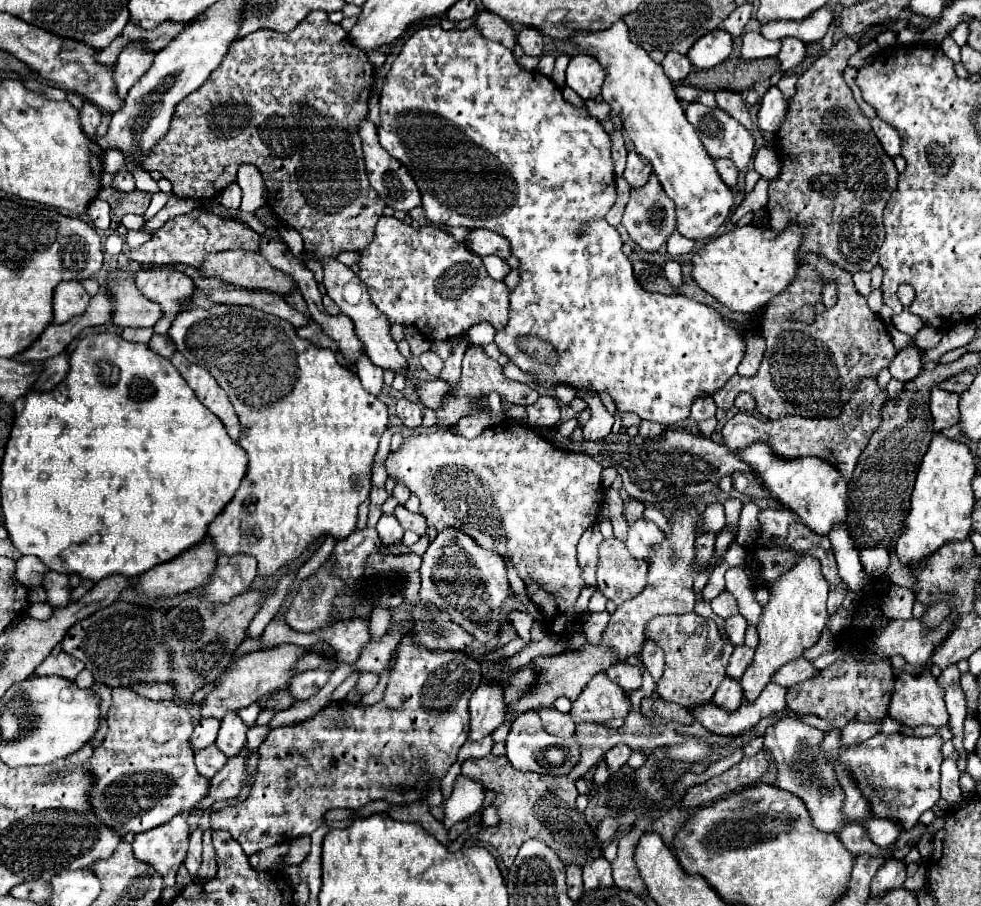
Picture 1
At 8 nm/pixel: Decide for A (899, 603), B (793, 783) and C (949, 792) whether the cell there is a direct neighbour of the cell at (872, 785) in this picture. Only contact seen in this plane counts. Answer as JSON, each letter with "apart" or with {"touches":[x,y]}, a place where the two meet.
{"A":"apart","B":{"touches":[822,752]},"C":{"touches":[939,779]}}

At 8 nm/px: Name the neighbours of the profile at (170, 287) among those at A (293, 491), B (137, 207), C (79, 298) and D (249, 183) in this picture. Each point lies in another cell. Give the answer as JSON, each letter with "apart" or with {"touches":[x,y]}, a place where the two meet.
{"A":{"touches":[176,317]},"B":"apart","C":"apart","D":"apart"}

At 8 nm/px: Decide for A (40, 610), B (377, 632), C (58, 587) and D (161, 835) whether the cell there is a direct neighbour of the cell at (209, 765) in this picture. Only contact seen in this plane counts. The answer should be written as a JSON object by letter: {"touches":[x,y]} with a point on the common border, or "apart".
{"A":"apart","B":"apart","C":"apart","D":"apart"}

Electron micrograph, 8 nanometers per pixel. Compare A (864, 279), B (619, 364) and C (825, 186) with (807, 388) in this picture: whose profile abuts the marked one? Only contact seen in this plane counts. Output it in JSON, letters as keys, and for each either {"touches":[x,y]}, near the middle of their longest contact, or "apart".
{"A":{"touches":[855,288]},"B":{"touches":[723,384]},"C":{"touches":[828,260]}}

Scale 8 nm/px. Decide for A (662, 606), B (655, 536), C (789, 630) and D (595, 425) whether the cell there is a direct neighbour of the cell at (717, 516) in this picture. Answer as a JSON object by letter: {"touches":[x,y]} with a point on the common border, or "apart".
{"A":{"touches":[699,524]},"B":"apart","C":"apart","D":"apart"}

